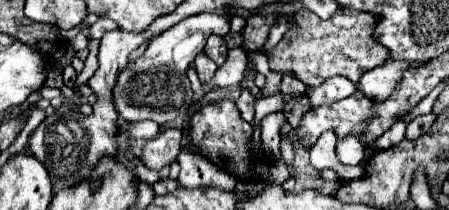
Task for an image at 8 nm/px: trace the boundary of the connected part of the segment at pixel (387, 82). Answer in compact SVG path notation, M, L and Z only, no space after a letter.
M386 62L382 66L376 66L374 70L368 70L362 80L358 82L358 90L362 90L368 98L374 98L374 102L380 102L394 90L394 82L398 82L398 70L402 66L418 66L414 62Z

